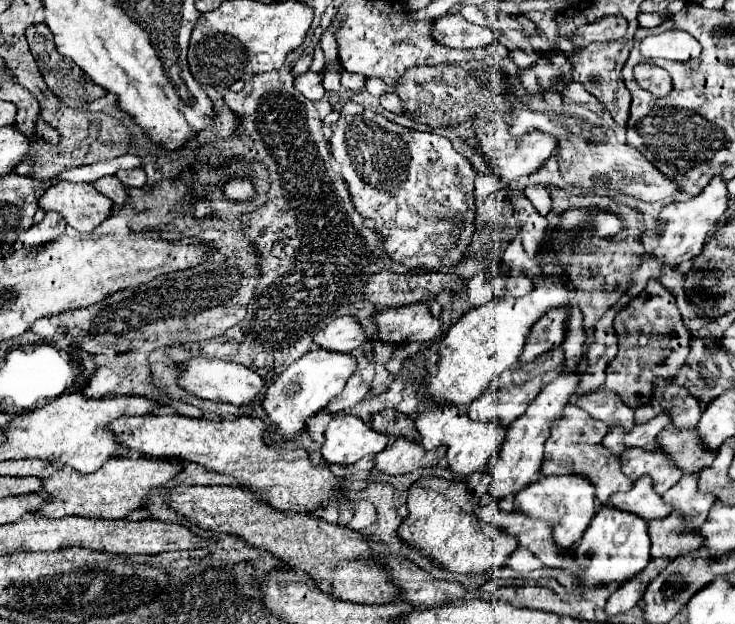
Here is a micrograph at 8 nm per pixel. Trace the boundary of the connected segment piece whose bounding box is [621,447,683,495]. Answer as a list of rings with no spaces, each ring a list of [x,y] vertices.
[[[629,447],[621,455],[621,469],[631,479],[637,479],[639,475],[651,475],[655,489],[661,495],[683,477],[683,469],[671,463],[671,457],[663,449],[647,451],[641,447]]]

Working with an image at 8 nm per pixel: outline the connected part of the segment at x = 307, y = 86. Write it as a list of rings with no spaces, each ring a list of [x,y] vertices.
[[[307,71],[295,79],[295,87],[311,101],[323,99],[325,89],[323,89],[323,75],[319,71]]]

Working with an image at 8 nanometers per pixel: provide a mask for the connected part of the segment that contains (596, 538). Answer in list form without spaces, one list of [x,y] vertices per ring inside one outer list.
[[[599,505],[599,511],[595,513],[595,517],[593,517],[591,525],[587,527],[587,531],[583,533],[581,543],[579,543],[579,547],[575,549],[575,553],[577,553],[577,557],[579,557],[579,567],[581,567],[581,571],[577,571],[577,581],[583,583],[585,587],[595,587],[595,585],[605,585],[605,583],[625,583],[627,579],[631,579],[633,575],[637,575],[637,573],[649,563],[649,559],[651,559],[651,557],[649,557],[649,533],[647,533],[647,521],[645,521],[643,517],[639,517],[639,515],[629,513],[629,511],[619,511],[619,509],[609,507],[609,505]]]

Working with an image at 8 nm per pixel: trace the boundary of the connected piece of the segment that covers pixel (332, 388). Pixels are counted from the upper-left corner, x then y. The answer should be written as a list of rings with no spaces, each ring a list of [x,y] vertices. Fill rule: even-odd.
[[[321,347],[307,351],[301,359],[297,359],[289,369],[275,377],[275,381],[265,389],[261,407],[267,411],[273,427],[273,441],[279,443],[283,439],[293,439],[303,427],[305,419],[327,407],[327,403],[339,395],[347,383],[347,379],[357,371],[357,359],[351,353],[325,351]]]

